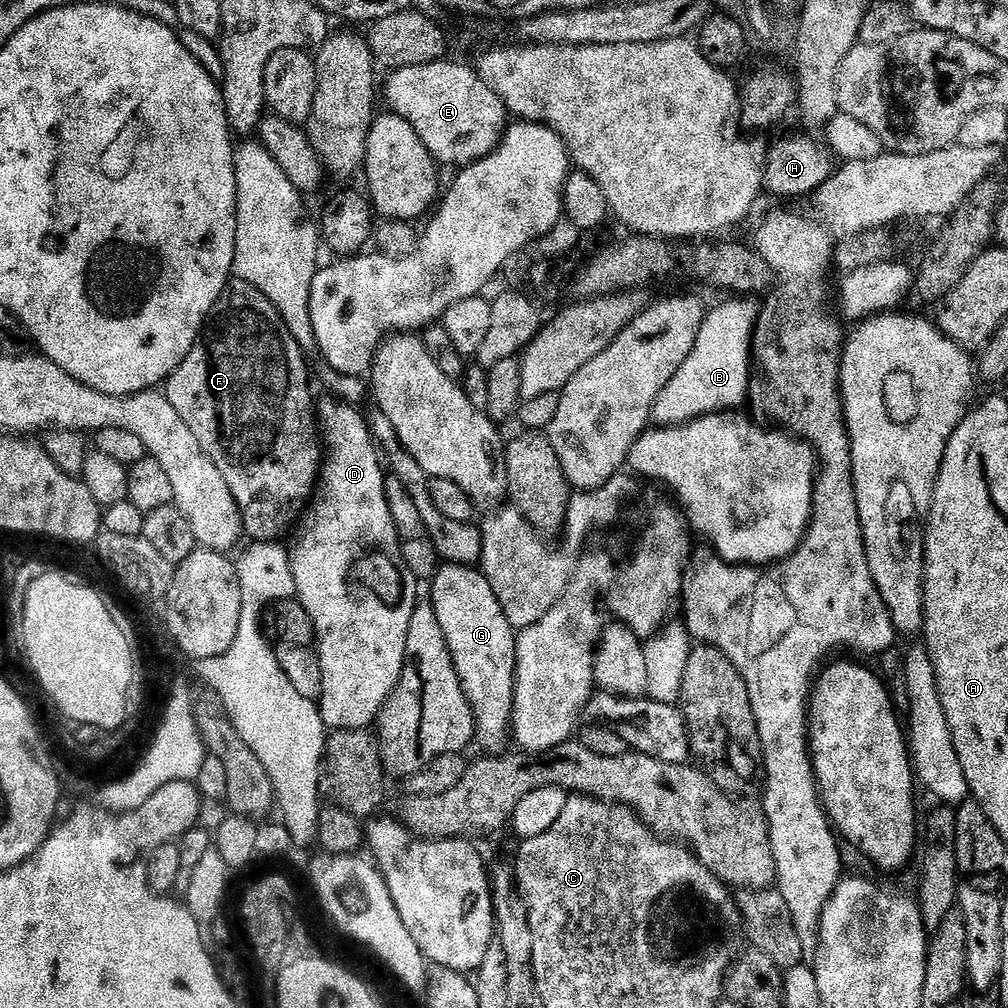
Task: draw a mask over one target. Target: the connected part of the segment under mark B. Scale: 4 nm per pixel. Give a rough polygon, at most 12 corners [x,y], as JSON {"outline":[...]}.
{"outline":[[757,305],[704,315],[666,384],[661,427],[731,411],[750,392]]}

